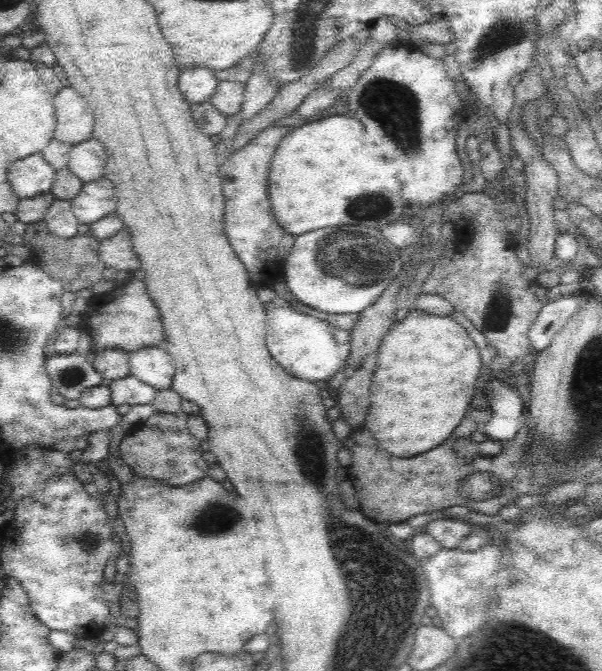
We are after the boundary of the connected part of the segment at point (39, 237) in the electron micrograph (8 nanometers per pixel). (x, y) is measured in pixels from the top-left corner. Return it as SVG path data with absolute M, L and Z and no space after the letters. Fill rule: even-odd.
M40 222L26 223L24 244L29 248L30 260L44 269L64 285L64 290L79 293L84 288L91 289L96 282L104 278L107 266L98 256L100 241L90 234L77 234L72 238L57 237L48 230L47 224Z

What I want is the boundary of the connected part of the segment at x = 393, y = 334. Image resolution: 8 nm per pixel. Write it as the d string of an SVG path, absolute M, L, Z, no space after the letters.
M410 310L406 318L395 322L390 327L390 332L382 340L376 374L370 390L370 408L366 416L366 428L374 434L378 444L388 450L395 457L415 457L417 454L426 453L434 446L442 444L458 422L464 418L470 400L476 390L476 380L480 376L487 360L487 354L480 358L478 346L468 334L466 328L450 316L436 316L426 314L424 310Z

